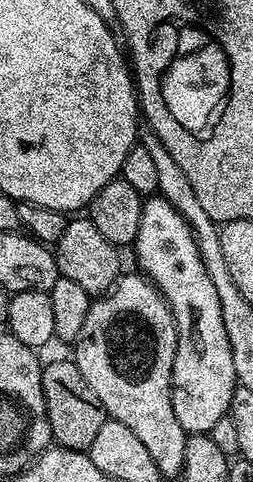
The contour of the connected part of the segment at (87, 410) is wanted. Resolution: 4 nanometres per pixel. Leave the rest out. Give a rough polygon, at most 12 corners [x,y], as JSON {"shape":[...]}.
{"shape":[[69,357],[41,380],[53,443],[88,452],[107,418]]}

